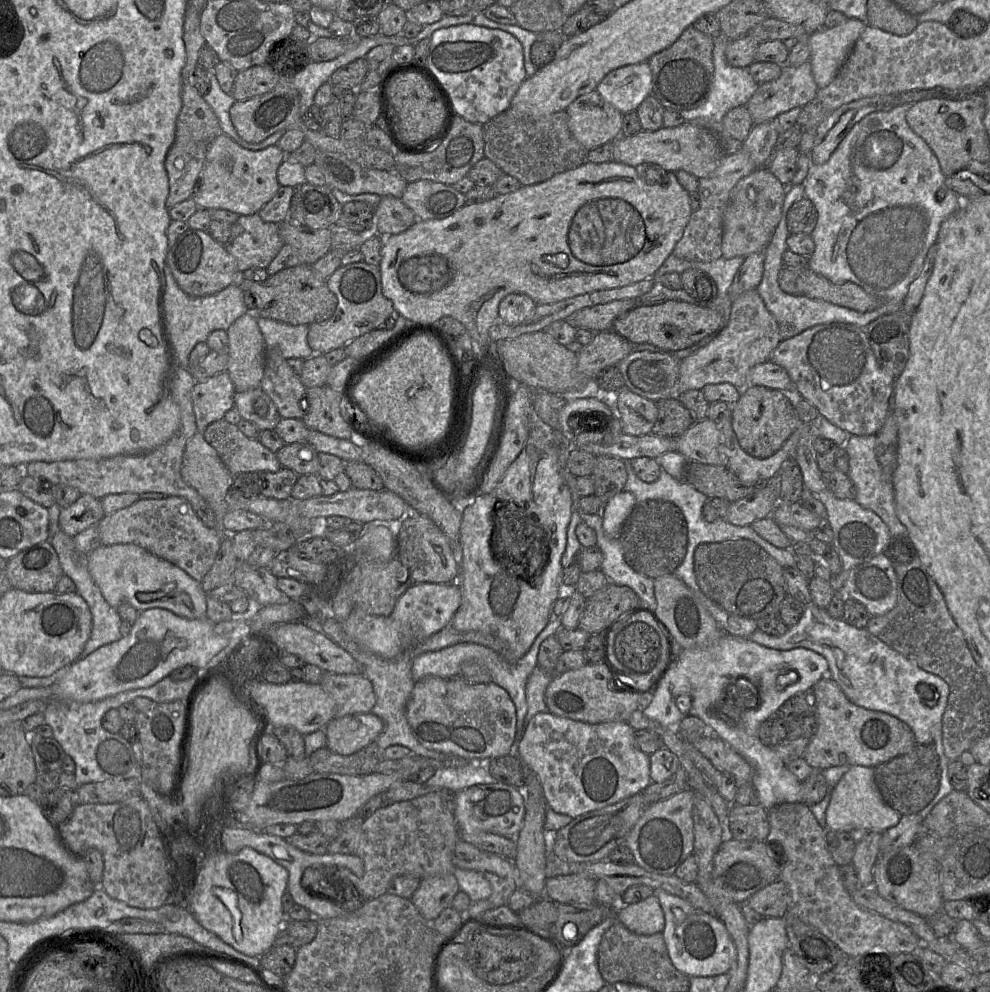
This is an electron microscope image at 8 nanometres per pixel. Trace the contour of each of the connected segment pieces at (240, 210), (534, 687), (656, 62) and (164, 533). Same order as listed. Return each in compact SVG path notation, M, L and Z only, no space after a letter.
M224 133L209 145L204 168L192 199L199 208L221 208L239 215L257 214L277 193L277 170L286 154L277 146L253 151L241 147Z
M536 666L530 674L526 683L528 711L525 716L525 722L521 729L520 736L518 736L517 741L513 741L508 755L519 756L519 744L523 738L528 723L537 713L548 711L548 707L545 702L545 691L555 675L556 673L546 672L539 666Z
M689 26L671 46L649 58L651 95L665 110L691 110L706 101L714 78L713 48L714 38Z
M184 498L141 499L129 507L104 516L97 524L101 545L135 544L170 562L201 582L211 569L225 532L206 527Z

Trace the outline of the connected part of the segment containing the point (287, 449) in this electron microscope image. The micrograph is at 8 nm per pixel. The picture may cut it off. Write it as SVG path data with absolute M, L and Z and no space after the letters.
M308 443L285 444L276 456L283 468L298 475L318 475L318 452Z

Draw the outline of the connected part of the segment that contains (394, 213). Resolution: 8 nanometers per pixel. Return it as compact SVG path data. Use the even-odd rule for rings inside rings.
M384 196L374 209L374 226L359 232L361 243L375 236L381 237L384 241L386 237L406 231L415 222L414 213L400 198Z

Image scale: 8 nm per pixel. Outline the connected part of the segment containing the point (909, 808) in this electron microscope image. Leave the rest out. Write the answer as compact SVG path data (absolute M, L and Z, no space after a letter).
M916 743L908 753L874 768L875 784L883 801L901 815L920 813L937 795L940 779L939 757L931 745Z

